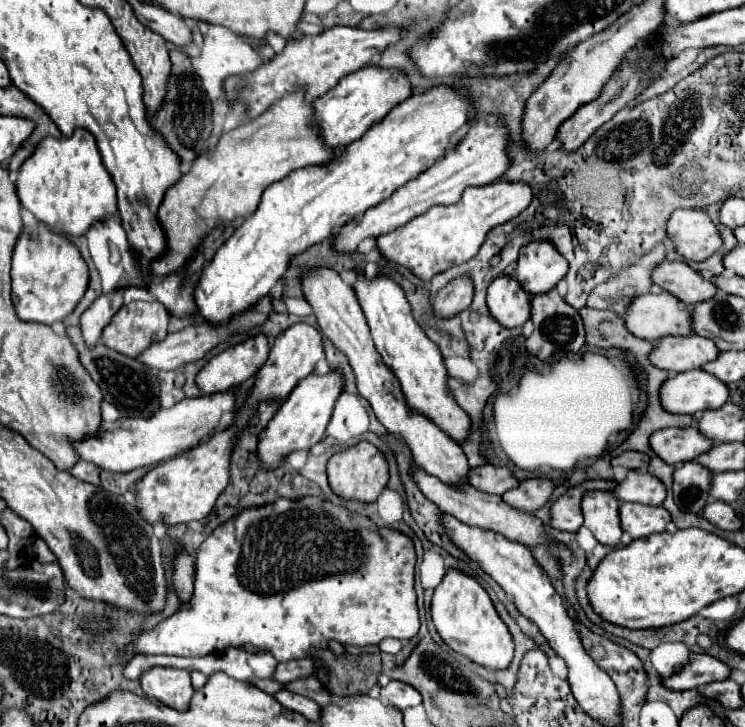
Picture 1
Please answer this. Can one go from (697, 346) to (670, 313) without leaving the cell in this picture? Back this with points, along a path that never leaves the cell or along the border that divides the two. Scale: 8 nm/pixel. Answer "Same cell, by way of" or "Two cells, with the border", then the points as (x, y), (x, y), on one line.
Two cells, with the border (655, 343), (661, 340), (661, 338), (667, 336), (687, 337), (688, 335), (695, 334)

